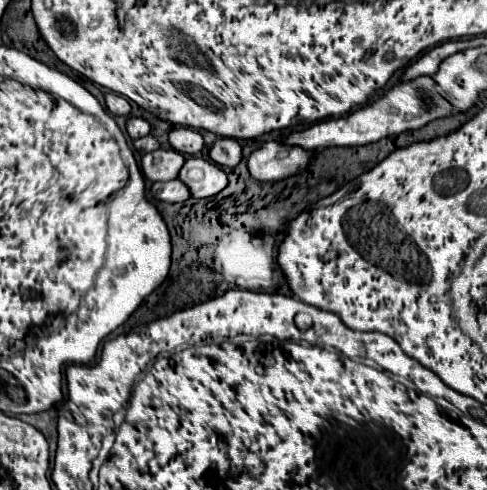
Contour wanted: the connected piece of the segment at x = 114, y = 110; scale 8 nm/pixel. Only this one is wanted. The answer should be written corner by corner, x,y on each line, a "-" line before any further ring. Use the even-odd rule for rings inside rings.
111,92
105,94
105,104
113,116
129,116
131,114
131,104
119,94
111,94

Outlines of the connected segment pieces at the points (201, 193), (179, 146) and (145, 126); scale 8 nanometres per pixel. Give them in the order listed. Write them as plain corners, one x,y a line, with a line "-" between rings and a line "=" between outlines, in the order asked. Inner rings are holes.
189,158
179,172
179,180
187,184
193,198
215,196
227,186
225,172
205,158
=
175,128
169,134
169,142
181,154
197,154
205,148
203,136
195,130
189,130
189,128
=
129,118
129,122
127,122
127,132
129,132
129,136
131,136
133,140
137,140
137,138
147,136
147,134
151,132
151,128
149,128
149,122
143,120
143,118

